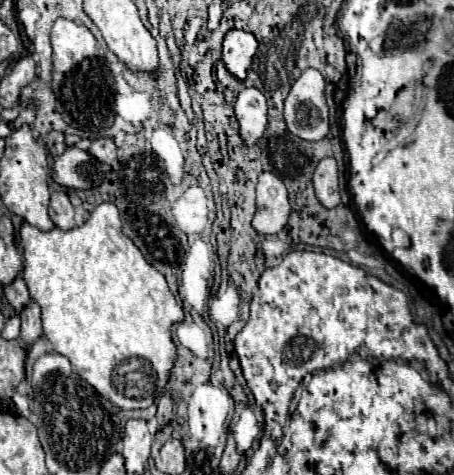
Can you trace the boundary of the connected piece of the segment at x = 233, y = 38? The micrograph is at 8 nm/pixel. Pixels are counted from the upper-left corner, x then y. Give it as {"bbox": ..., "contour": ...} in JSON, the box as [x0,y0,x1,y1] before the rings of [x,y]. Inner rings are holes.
{"bbox":[222,30,258,80],"contour":[[[228,30],[224,36],[224,44],[222,44],[222,60],[226,64],[226,68],[240,80],[246,78],[246,70],[250,68],[252,56],[256,54],[258,42],[254,38],[254,34],[246,32],[246,30]]]}

